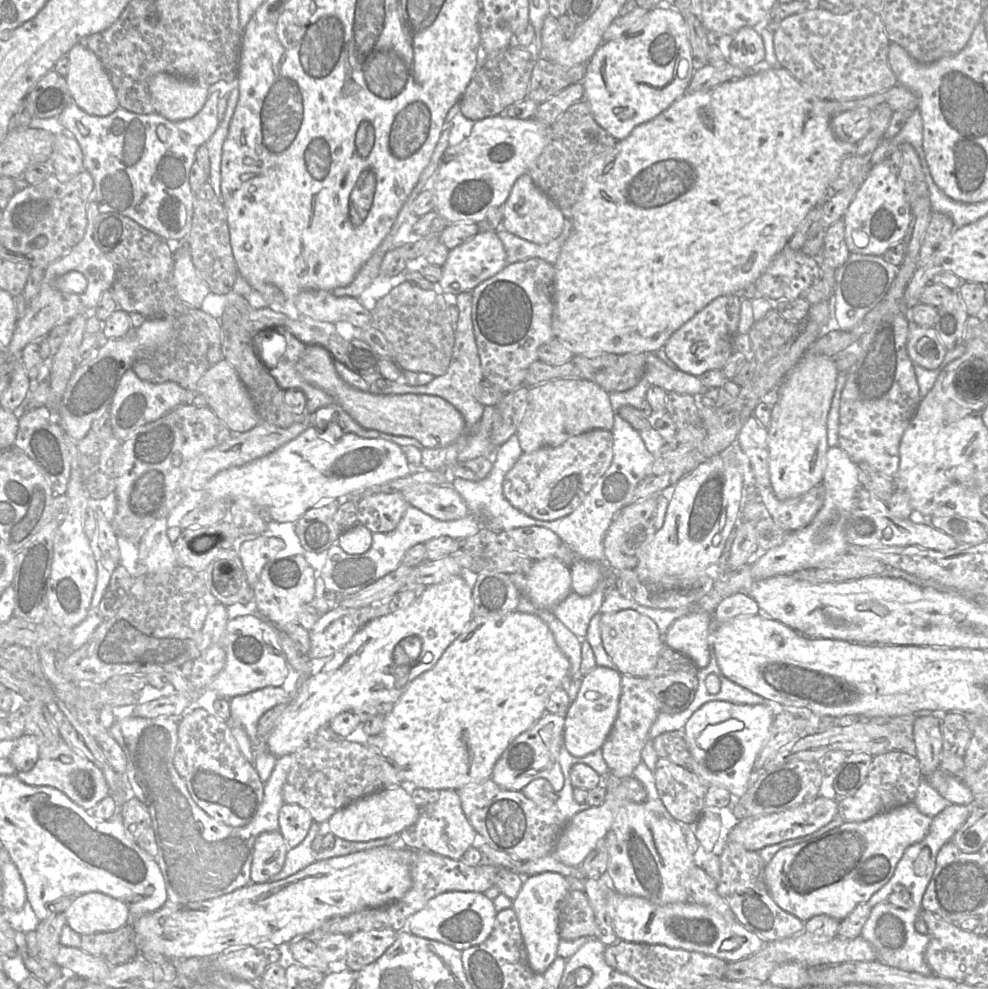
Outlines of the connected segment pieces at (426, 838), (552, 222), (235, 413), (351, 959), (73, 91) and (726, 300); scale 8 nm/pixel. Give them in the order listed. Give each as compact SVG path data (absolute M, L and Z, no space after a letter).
M429 790L428 802L419 808L415 824L399 833L402 846L412 850L422 850L459 860L473 846L476 831L467 820L456 790Z
M527 173L515 181L502 209L501 226L508 232L536 244L547 244L556 239L564 227L565 217L562 211L535 185Z
M224 359L209 367L198 381L196 391L205 397L207 406L215 412L232 433L247 432L262 422L247 388L234 367Z
M374 929L358 931L348 936L349 944L345 955L348 969L359 971L378 959L394 942L396 931L392 929Z
M75 44L67 53L69 69L66 75L71 100L84 112L92 116L108 116L119 108L118 99L111 80L98 57L82 44Z
M734 294L719 296L670 336L663 348L677 369L697 377L709 370L722 370L734 352L733 338L738 333L740 301Z

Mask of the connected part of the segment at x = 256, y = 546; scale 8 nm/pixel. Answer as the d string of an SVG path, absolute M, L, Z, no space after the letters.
M258 537L243 541L237 545L237 551L242 561L247 581L253 589L263 567L285 548L285 543L278 537Z

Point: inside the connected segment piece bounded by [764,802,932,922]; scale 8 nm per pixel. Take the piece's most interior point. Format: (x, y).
(832, 874)

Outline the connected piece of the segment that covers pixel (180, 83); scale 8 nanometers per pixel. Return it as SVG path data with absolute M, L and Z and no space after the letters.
M158 73L149 82L155 113L170 121L194 117L203 108L208 89L194 79Z

